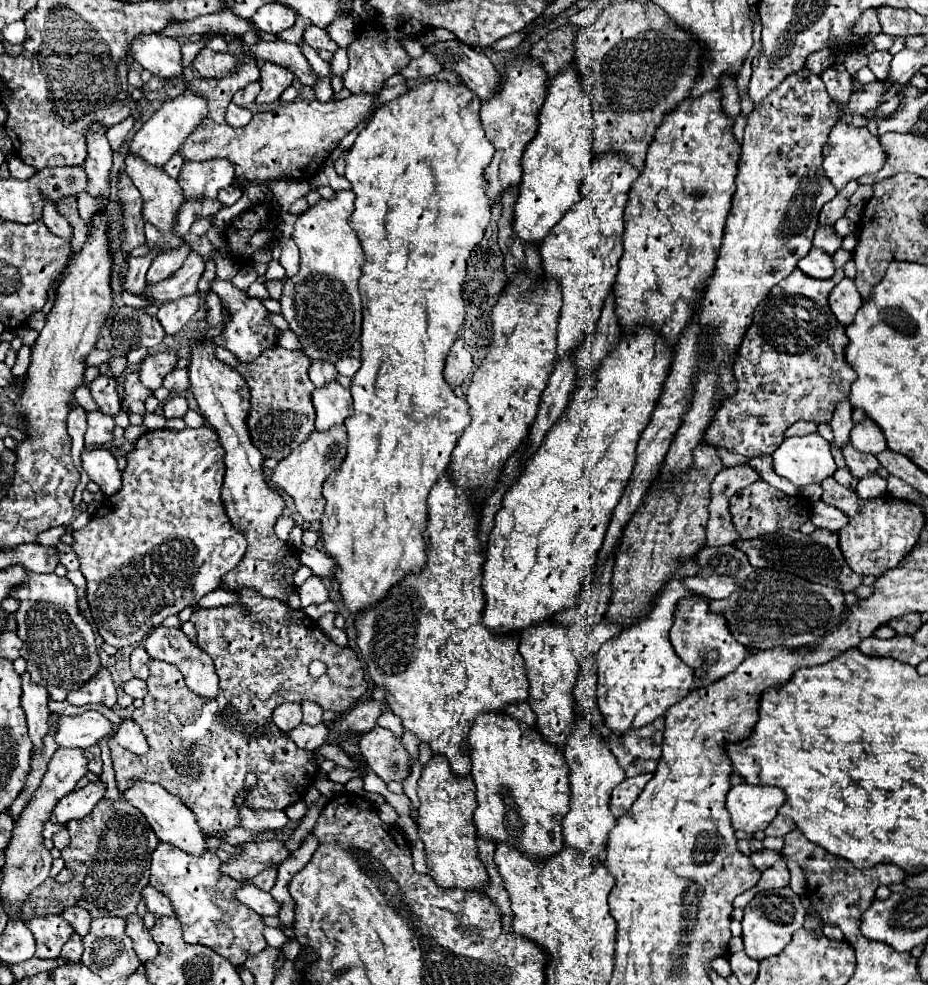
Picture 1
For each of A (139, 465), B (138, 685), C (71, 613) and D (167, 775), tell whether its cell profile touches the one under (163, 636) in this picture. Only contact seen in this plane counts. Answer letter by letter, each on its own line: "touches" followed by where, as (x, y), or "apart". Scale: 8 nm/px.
A: touches (150, 633)
B: apart
C: apart
D: touches (183, 676)

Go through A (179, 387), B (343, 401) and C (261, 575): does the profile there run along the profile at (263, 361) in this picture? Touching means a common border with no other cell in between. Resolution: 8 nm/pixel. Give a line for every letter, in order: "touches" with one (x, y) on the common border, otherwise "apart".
A: apart
B: touches (313, 407)
C: touches (249, 414)

